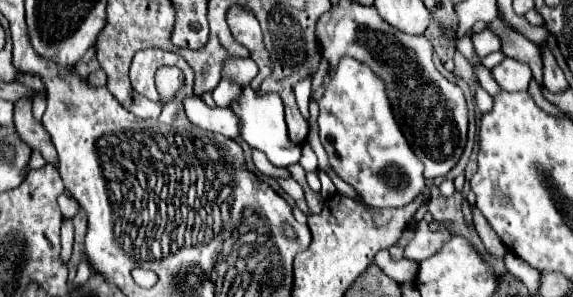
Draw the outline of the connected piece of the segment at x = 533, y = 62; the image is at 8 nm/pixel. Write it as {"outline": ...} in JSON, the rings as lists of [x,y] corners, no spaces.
{"outline":[[[493,20],[493,24],[487,24],[487,28],[493,28],[493,32],[499,32],[501,36],[501,52],[505,56],[511,56],[515,60],[523,60],[533,70],[533,78],[537,82],[543,80],[541,70],[541,50],[537,44],[529,42],[523,34],[517,34],[513,30],[507,30],[501,20]]]}

